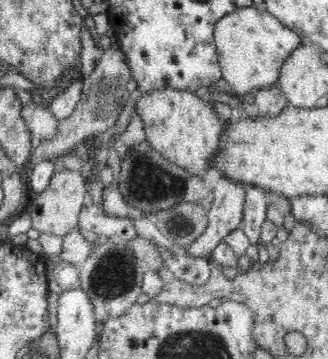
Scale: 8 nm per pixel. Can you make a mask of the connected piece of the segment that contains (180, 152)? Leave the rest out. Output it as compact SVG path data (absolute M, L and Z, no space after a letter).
M165 87L143 93L136 101L136 111L143 120L146 140L153 149L189 175L192 173L199 178L207 175L219 147L223 125L213 106L199 98L195 91Z

